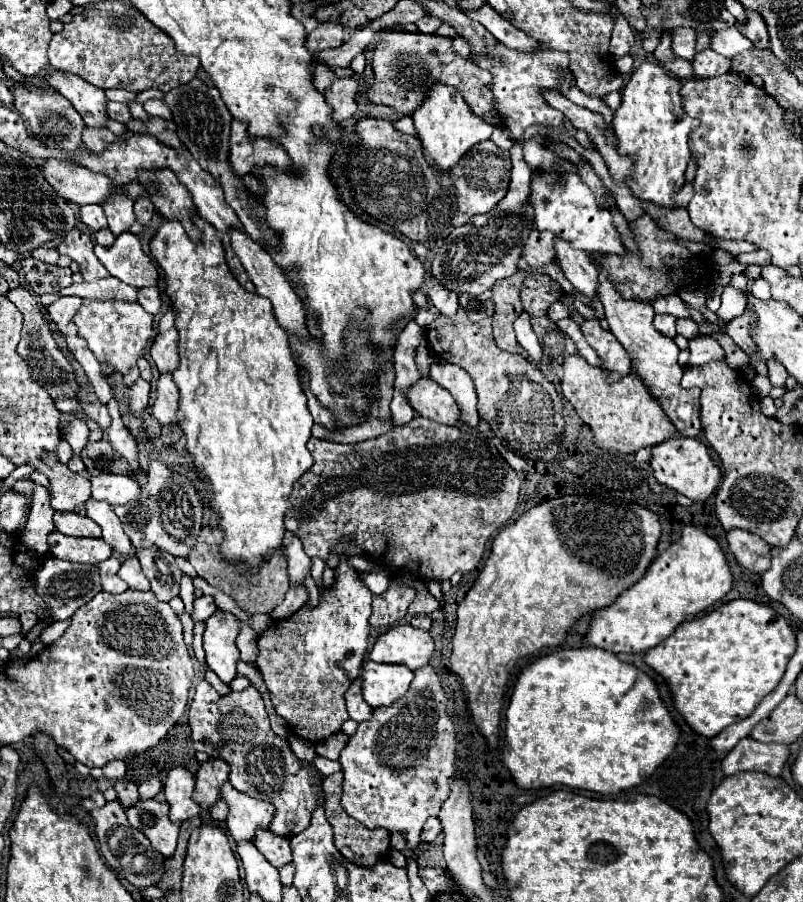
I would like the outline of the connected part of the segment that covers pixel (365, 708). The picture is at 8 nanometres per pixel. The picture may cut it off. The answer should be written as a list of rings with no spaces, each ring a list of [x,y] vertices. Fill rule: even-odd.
[[[361,678],[353,680],[353,684],[345,692],[345,700],[347,700],[349,718],[355,722],[363,722],[373,714],[373,708],[361,698]]]

